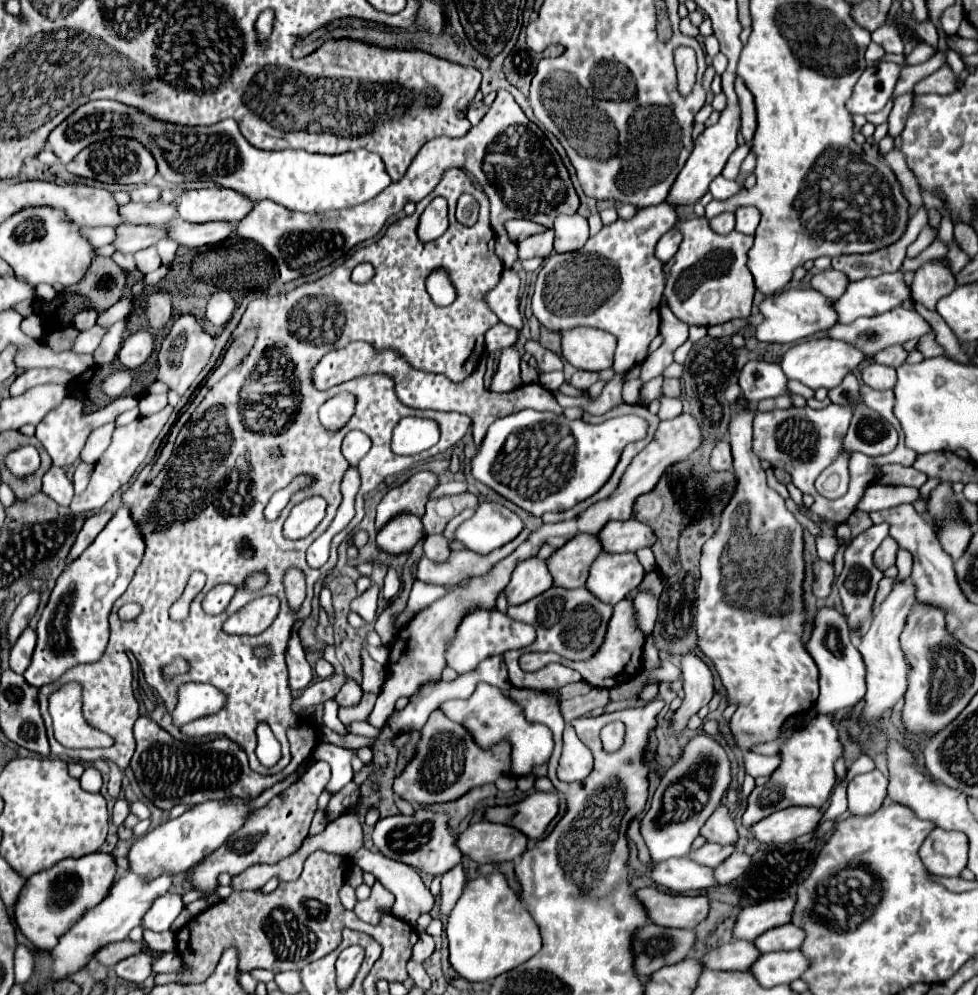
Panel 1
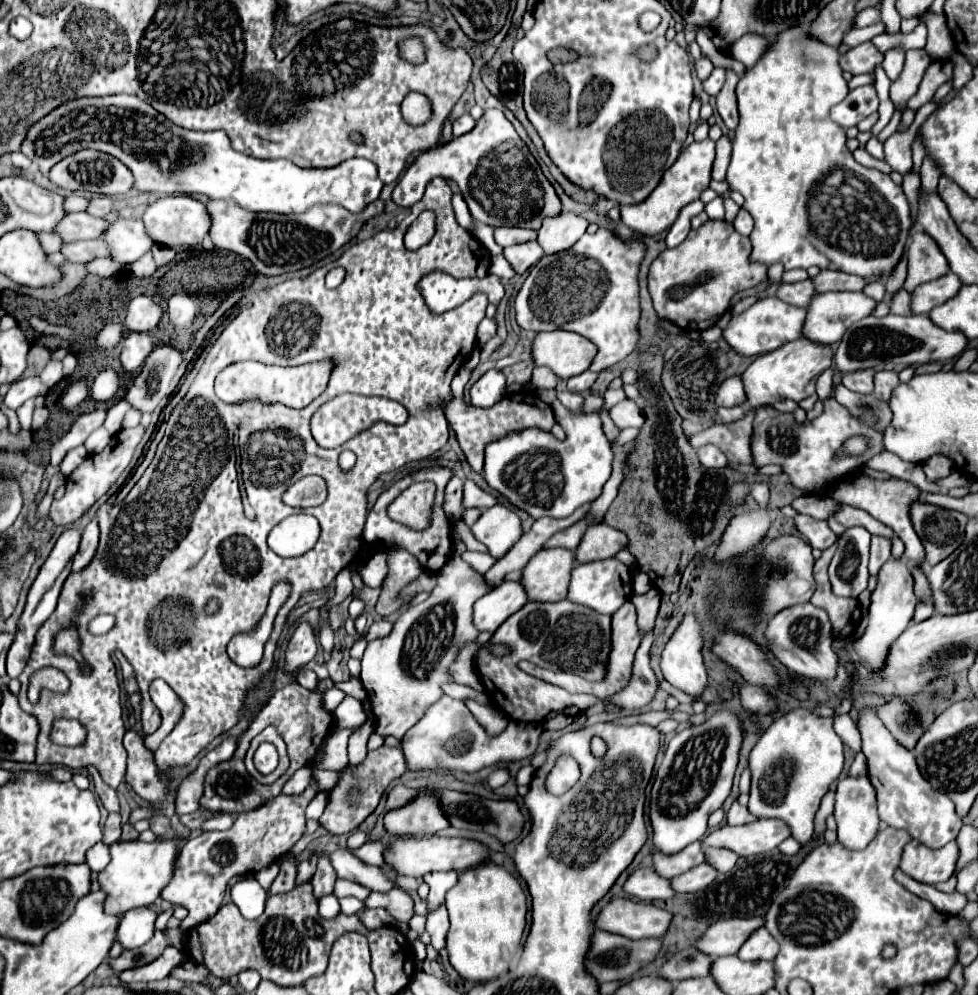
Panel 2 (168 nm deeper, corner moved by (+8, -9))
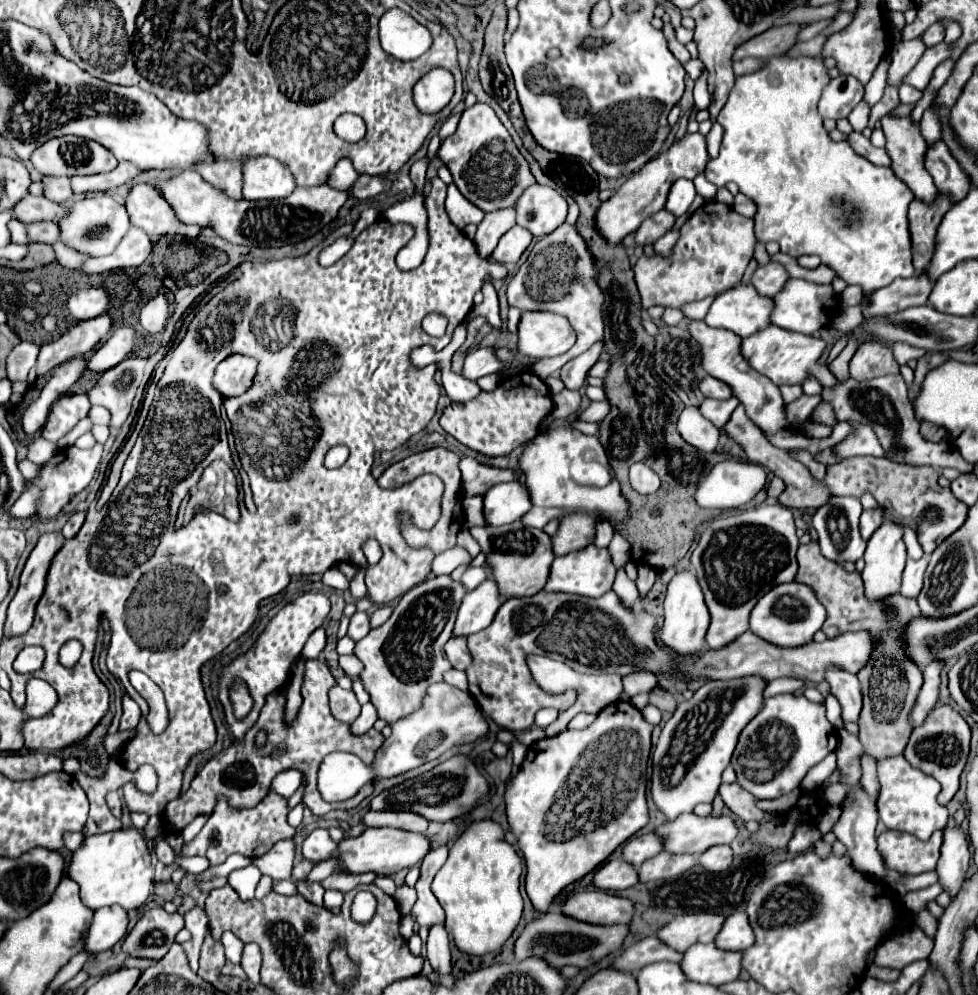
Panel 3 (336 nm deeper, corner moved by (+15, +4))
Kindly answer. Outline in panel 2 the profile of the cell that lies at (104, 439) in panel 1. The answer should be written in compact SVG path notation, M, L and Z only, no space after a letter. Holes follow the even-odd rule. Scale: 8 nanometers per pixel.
M77 446L75 450L71 450L71 452L63 458L63 462L61 462L61 472L63 472L65 476L69 476L87 456L89 456L87 448L85 448L85 446Z

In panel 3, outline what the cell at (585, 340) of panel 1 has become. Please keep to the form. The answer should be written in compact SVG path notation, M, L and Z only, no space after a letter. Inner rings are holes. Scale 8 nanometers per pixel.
M524 311L518 323L518 351L532 359L556 357L576 343L570 321L548 311Z

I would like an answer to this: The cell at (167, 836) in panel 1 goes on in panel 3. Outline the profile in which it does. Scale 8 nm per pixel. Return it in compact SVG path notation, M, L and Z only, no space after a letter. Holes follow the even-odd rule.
M120 829L112 833L84 837L82 847L72 853L66 867L66 875L80 885L82 903L96 911L100 907L120 905L126 911L134 911L146 903L152 891L154 867L152 855L138 829Z

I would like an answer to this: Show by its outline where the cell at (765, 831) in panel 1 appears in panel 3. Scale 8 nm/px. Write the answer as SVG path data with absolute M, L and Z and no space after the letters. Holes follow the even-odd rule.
M684 813L676 821L666 821L654 829L664 837L664 851L700 855L714 845L732 843L738 835L738 827L730 817L698 817Z

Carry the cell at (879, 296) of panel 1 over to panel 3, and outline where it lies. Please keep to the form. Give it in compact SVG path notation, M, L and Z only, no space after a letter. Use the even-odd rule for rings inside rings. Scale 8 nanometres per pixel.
M790 279L788 285L784 285L784 289L776 293L776 299L772 301L774 301L774 309L770 323L778 325L780 329L788 329L804 335L812 335L820 327L824 327L830 321L830 315L838 309L838 297L834 295L830 285L812 285L800 279Z

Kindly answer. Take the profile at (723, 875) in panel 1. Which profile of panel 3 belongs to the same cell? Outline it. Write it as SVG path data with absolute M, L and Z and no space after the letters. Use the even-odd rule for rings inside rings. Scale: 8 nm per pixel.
M658 853L656 857L650 857L640 865L638 871L638 881L648 883L654 879L670 879L676 877L684 871L688 871L696 863L694 855L672 855L672 853Z

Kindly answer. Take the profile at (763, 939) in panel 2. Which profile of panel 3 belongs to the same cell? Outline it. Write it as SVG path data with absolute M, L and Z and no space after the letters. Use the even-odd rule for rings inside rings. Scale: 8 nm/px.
M736 911L724 919L724 929L720 929L720 933L716 935L714 945L718 945L718 949L724 951L742 951L750 947L752 941L754 941L754 933L748 923L748 915Z

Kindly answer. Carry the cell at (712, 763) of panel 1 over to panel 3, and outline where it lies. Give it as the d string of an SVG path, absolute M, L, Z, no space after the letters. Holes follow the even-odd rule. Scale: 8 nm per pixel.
M744 677L744 679L730 679L730 681L706 681L690 701L680 701L674 715L668 719L666 727L660 733L654 757L652 757L652 799L666 815L668 821L676 819L682 813L692 813L696 803L712 803L718 787L720 775L728 767L732 751L736 747L738 735L748 725L752 717L762 707L764 701L764 687L766 681L762 677Z

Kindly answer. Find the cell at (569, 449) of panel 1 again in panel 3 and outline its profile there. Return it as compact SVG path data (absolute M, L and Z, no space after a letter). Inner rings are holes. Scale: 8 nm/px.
M564 421L550 433L538 433L524 449L518 467L528 479L528 491L532 505L536 507L556 507L564 513L584 511L588 515L606 513L614 529L614 537L608 545L608 551L616 567L622 567L630 557L630 545L620 535L618 527L628 521L628 501L622 497L620 483L616 481L604 447L596 435L582 435L570 429L570 423Z

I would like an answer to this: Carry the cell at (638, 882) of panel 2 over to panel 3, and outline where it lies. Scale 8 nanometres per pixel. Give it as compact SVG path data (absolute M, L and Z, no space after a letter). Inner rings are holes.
M614 855L610 859L606 859L594 871L594 877L592 877L592 885L598 887L598 889L604 889L604 891L628 889L628 887L632 887L636 883L638 883L636 869L630 863L626 863L624 859L614 857Z

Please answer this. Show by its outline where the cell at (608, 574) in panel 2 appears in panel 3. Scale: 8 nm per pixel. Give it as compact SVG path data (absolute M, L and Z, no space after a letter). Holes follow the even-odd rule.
M588 545L580 551L572 551L568 555L556 557L550 567L550 577L546 583L546 591L562 591L562 593L574 593L584 597L602 597L606 591L612 589L616 575L616 567L612 563L612 557L608 549L598 549L596 545Z

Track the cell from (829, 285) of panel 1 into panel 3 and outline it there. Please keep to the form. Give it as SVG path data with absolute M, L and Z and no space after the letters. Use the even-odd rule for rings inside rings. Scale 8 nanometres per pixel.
M766 263L766 265L758 265L750 283L752 287L764 295L764 297L774 297L788 281L788 273L780 263Z

